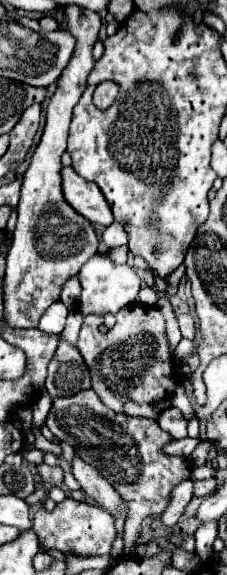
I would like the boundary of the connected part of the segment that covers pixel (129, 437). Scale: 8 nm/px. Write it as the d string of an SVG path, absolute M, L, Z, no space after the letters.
M80 390L74 396L54 398L46 426L60 442L70 444L86 464L94 466L130 504L130 516L124 524L124 556L136 556L142 520L162 514L170 504L174 486L190 478L192 470L188 458L164 452L172 436L164 432L156 420L118 414L104 406L94 390Z

